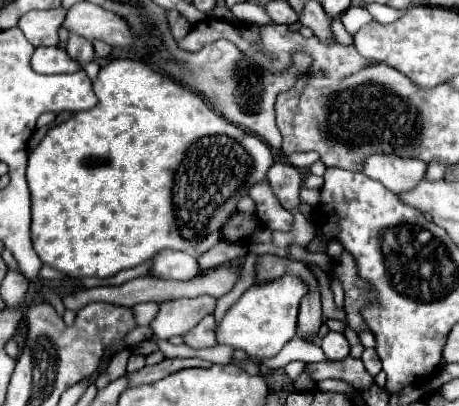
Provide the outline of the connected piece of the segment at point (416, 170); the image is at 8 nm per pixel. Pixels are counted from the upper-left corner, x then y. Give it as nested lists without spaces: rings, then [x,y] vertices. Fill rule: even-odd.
[[[373,155],[367,157],[363,173],[375,181],[381,181],[385,189],[393,191],[395,195],[415,189],[421,179],[425,177],[427,165],[417,159],[405,157],[389,157],[389,155]]]

